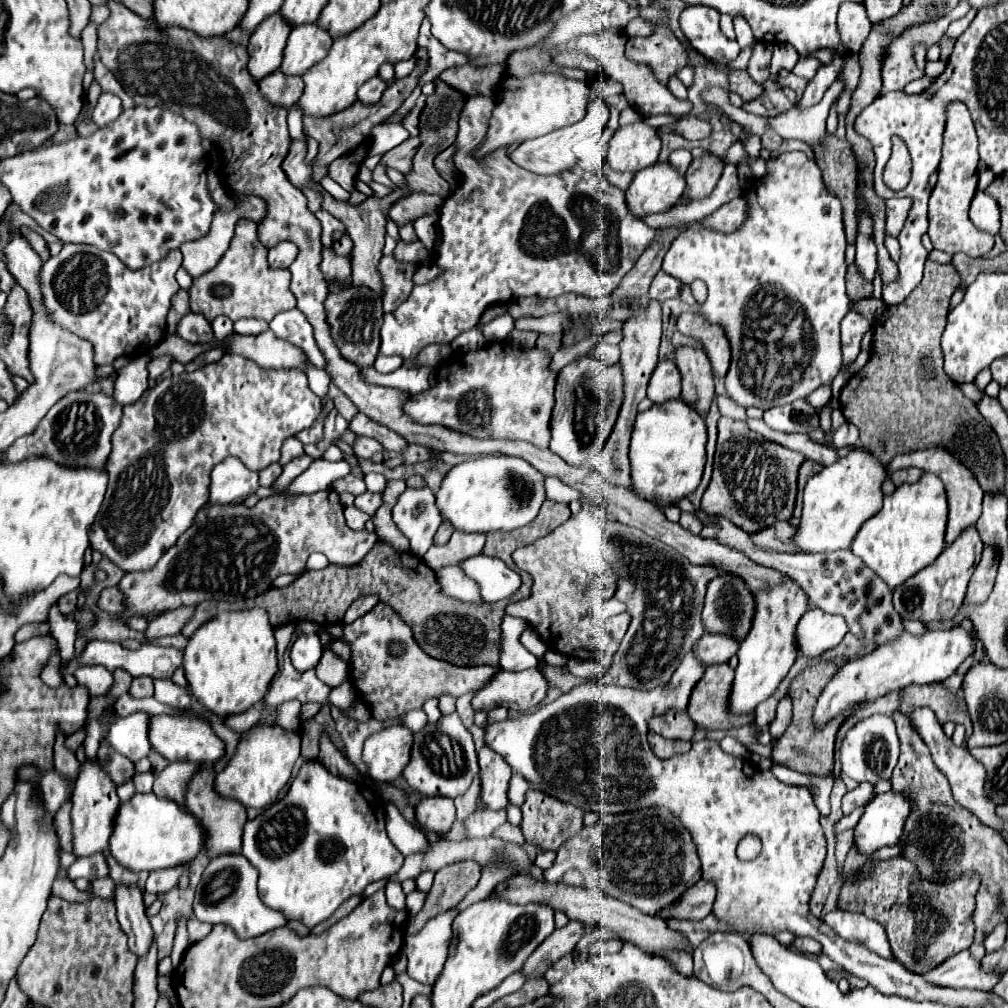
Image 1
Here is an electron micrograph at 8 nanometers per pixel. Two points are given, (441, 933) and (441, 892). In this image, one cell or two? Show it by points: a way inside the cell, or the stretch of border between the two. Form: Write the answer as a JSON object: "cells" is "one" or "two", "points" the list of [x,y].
{"cells":"two","points":[[406,935],[419,934],[427,920],[457,907]]}

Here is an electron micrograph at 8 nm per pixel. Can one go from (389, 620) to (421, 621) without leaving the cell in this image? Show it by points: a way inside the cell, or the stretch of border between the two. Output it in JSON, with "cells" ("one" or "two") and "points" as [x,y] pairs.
{"cells":"two","points":[[380,601],[391,606],[412,627],[413,636],[417,644],[429,656],[460,667],[487,666]]}

